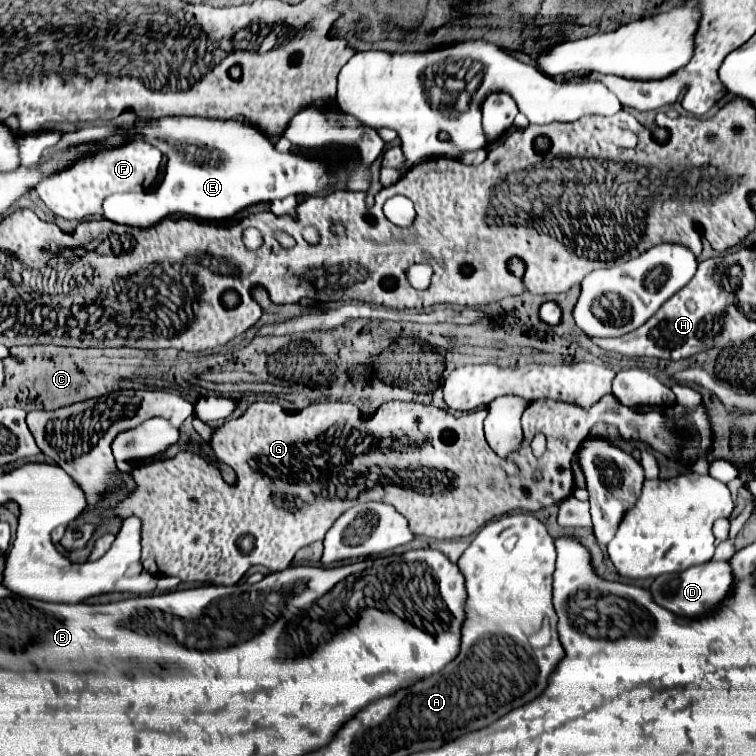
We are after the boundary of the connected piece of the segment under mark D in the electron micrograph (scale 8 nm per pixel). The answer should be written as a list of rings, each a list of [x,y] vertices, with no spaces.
[[[709,561],[705,565],[695,565],[689,567],[681,573],[671,573],[671,575],[661,575],[657,577],[649,591],[653,595],[653,601],[657,605],[661,605],[663,609],[679,615],[679,617],[701,617],[705,613],[709,613],[711,609],[715,609],[725,595],[729,593],[733,583],[733,575],[731,575],[731,567],[727,561]]]

